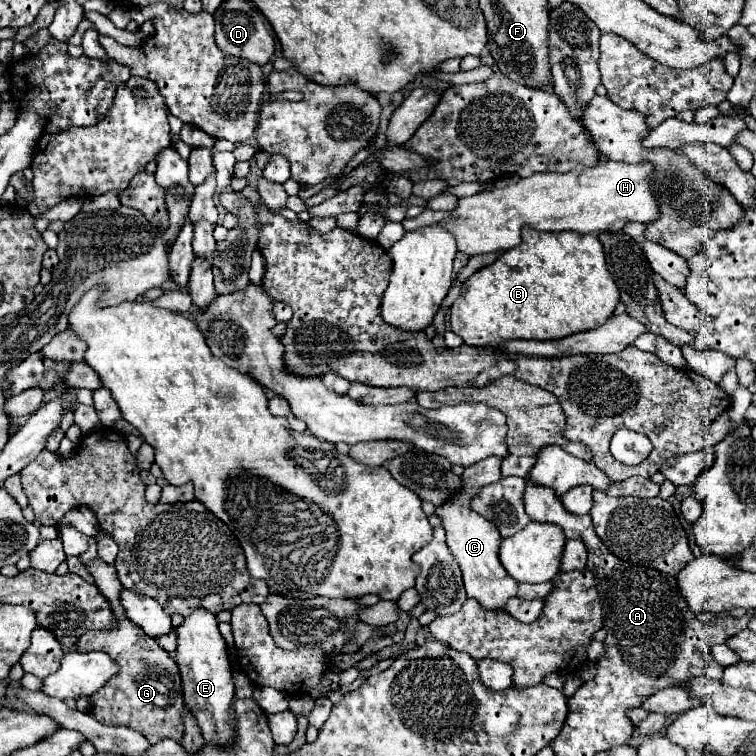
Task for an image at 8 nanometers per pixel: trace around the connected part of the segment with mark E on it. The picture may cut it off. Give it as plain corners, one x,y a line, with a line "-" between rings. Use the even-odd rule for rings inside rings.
198,607
192,609
188,617
182,619
182,623
176,627
176,635
178,635
176,663
180,665
186,707
196,715
204,741
224,745
232,741
234,735
232,727
228,725
232,717
230,703
234,699
234,683
232,683
226,643
218,631
218,621
210,611

